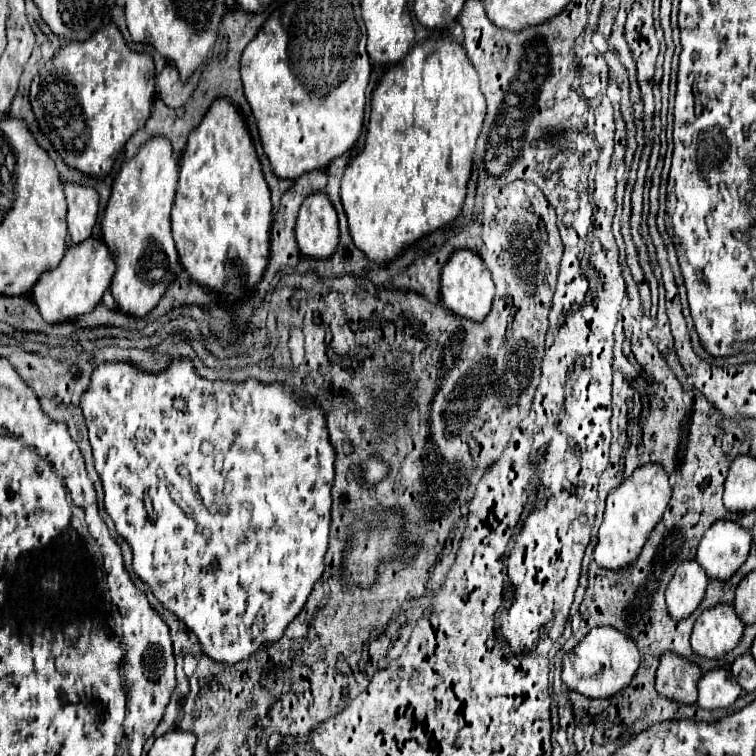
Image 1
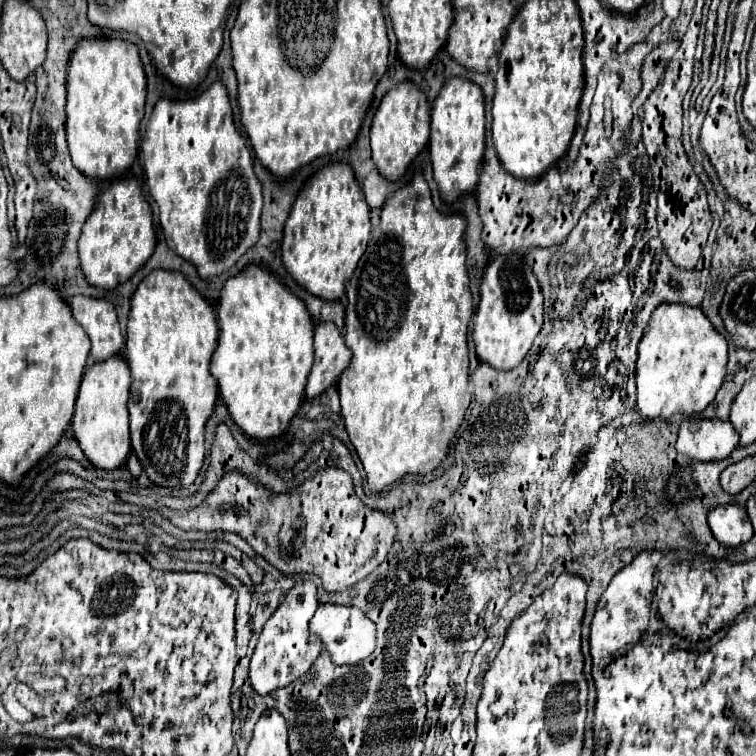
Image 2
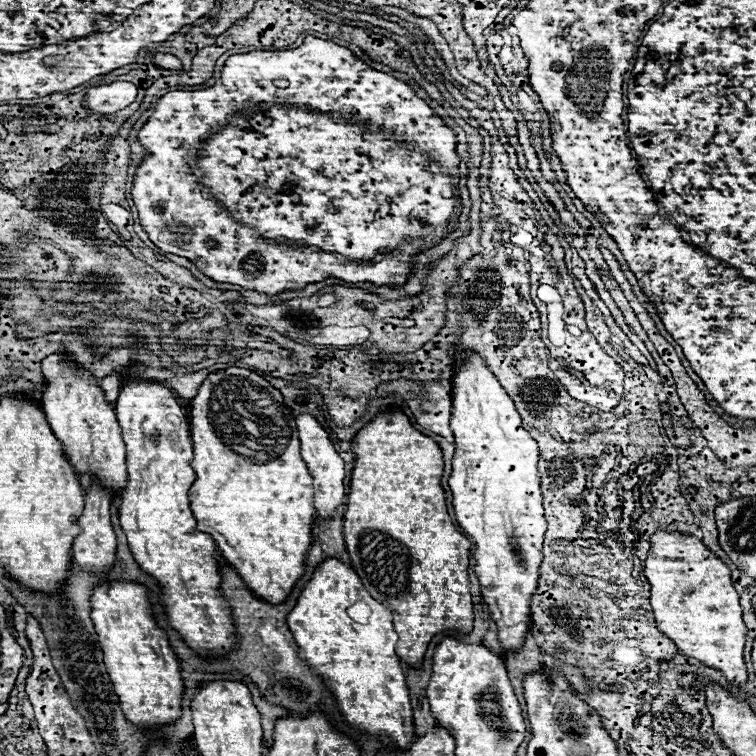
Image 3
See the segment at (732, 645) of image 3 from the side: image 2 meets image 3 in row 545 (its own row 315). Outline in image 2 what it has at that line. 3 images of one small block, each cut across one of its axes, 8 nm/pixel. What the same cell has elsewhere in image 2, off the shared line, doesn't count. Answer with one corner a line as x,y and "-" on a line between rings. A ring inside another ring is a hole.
660,304
638,344
636,408
644,420
670,420
674,414
702,412
720,390
726,376
728,346
700,308

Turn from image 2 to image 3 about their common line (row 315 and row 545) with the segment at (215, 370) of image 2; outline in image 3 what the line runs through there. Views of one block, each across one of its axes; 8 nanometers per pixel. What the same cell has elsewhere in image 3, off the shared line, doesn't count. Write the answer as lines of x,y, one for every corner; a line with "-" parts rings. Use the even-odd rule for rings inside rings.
230,366
226,370
208,374
208,378
202,382
198,394
192,398
192,402
190,402
190,432
192,432
192,444
194,444
194,458
192,458
190,466
196,472
196,482
192,484
188,496
190,496
192,512
198,520
198,528
202,532
208,532
216,540
222,556
236,568
236,572
252,588
252,592
256,592
256,596
260,596
262,600
268,600
270,604
278,604
278,602
286,600
294,582
304,574
304,558
306,558
308,546
312,544
312,522
314,522
312,476
306,468
306,462
300,456
300,440
298,440
298,430
294,424
292,410
284,404
284,396
280,394
280,390
276,390
260,374
256,374
252,370

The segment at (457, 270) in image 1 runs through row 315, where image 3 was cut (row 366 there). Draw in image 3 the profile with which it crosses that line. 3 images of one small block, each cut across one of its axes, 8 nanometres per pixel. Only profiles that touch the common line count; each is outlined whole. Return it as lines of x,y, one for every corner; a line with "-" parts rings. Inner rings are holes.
468,352
458,364
452,378
452,418
450,428
456,438
456,452
452,460
452,474
448,486
452,490
452,506
460,528
474,538
476,544
476,576
480,580
480,592
492,618
498,624
498,640
502,648
518,650
524,644
530,628
530,600
538,584
538,568
542,564
542,540
546,532
540,476
538,476
538,444
522,428
522,418
514,408
514,402
498,384
496,376
488,370
486,362
476,354

